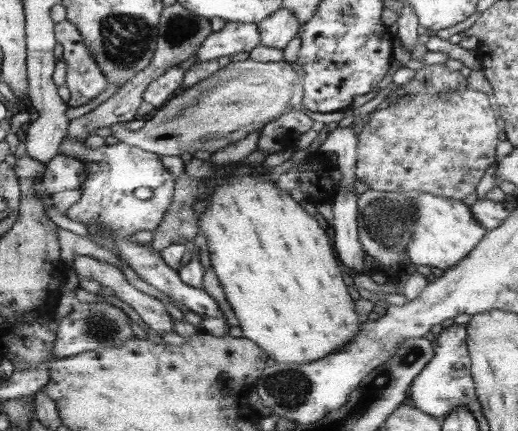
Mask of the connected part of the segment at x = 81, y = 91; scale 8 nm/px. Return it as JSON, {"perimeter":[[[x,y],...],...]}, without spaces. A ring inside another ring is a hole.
{"perimeter":[[[65,20],[64,22],[59,22],[59,24],[54,24],[54,34],[56,40],[63,47],[62,59],[67,64],[67,81],[65,86],[69,88],[70,92],[70,99],[67,104],[70,107],[83,106],[83,104],[87,104],[103,92],[106,86],[106,78],[103,76],[99,66],[97,66],[97,63],[95,63],[95,59],[91,57],[91,53],[87,51],[81,33],[77,31],[73,23]]]}

